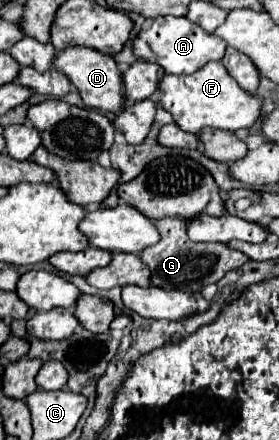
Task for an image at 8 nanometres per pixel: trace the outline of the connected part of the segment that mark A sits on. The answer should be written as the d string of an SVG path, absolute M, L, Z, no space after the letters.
M165 16L165 22L159 26L155 38L149 42L151 50L151 60L163 66L167 74L189 74L195 72L197 68L205 66L211 60L221 60L227 44L219 36L207 34L203 28L197 28L189 18L175 18L175 16Z

